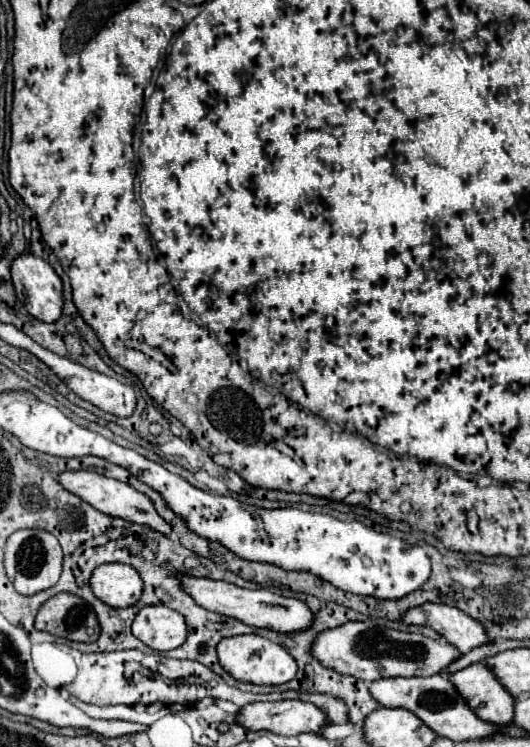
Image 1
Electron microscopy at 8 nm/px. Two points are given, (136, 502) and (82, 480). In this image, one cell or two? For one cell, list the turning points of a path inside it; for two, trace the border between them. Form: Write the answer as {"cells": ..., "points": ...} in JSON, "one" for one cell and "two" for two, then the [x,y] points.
{"cells":"one","points":[[109,488]]}

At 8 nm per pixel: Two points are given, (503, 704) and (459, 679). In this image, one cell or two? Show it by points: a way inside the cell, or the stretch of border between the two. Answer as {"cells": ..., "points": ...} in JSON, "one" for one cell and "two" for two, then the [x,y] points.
{"cells":"one","points":[[482,693]]}

